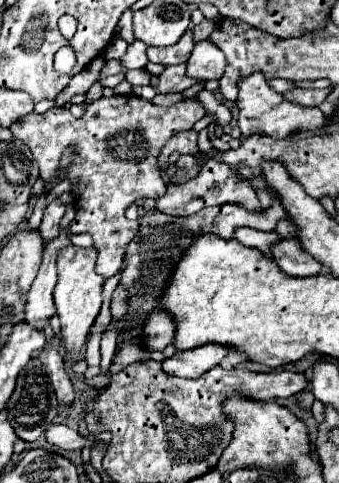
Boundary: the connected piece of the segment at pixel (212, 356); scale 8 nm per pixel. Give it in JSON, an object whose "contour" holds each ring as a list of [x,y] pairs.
{"contour":[[[207,344],[195,350],[185,350],[185,352],[177,352],[171,358],[165,358],[161,362],[163,370],[171,376],[179,376],[179,378],[199,378],[203,376],[207,370],[211,370],[213,366],[217,366],[225,356],[229,354],[229,348],[219,346],[219,344]]]}

